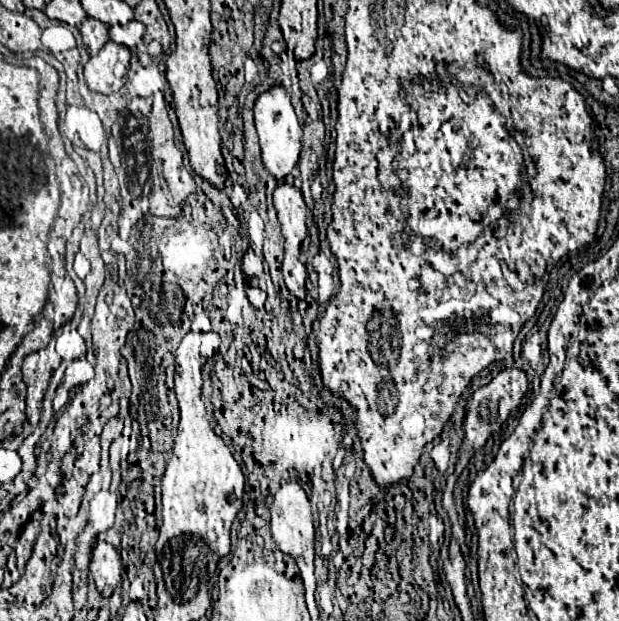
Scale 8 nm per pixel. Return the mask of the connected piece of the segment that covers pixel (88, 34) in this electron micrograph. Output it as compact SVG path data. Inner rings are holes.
M87 19L81 27L79 27L81 35L83 35L83 43L87 45L89 53L95 55L107 41L109 41L109 29L105 23L97 21L97 19Z

